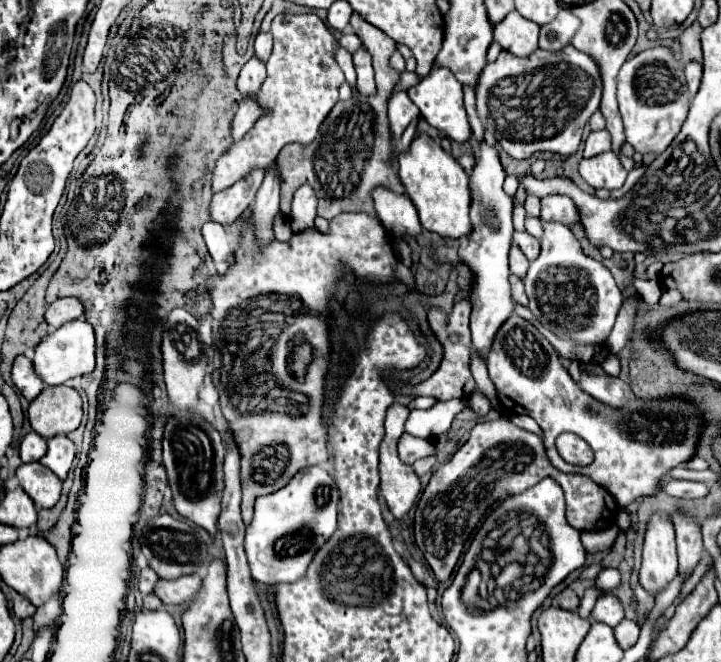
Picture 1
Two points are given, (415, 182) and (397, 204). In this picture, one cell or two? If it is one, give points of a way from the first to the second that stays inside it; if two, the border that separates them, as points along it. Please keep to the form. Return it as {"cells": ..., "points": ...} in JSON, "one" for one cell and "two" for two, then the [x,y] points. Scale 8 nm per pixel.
{"cells":"two","points":[[405,193],[417,208],[421,225],[424,228]]}

